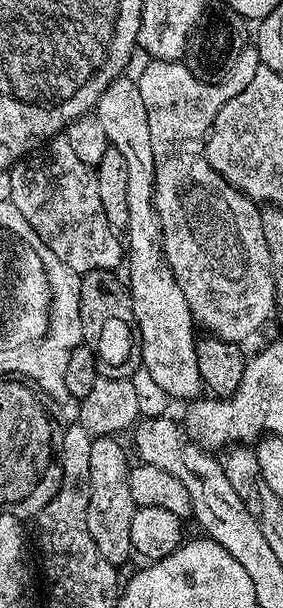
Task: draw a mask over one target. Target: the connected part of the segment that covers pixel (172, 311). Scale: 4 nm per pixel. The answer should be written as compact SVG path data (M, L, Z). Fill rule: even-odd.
M132 77L115 79L96 102L94 114L111 147L118 149L126 161L126 193L130 208L126 232L126 282L132 293L136 327L140 331L143 370L148 370L153 385L165 391L170 398L183 401L199 399L205 385L202 373L198 371L197 328L190 305L170 265L164 260L164 226L160 223L160 214L156 212L156 174L154 148L150 145L150 117L146 117L146 104L142 101L139 82Z

